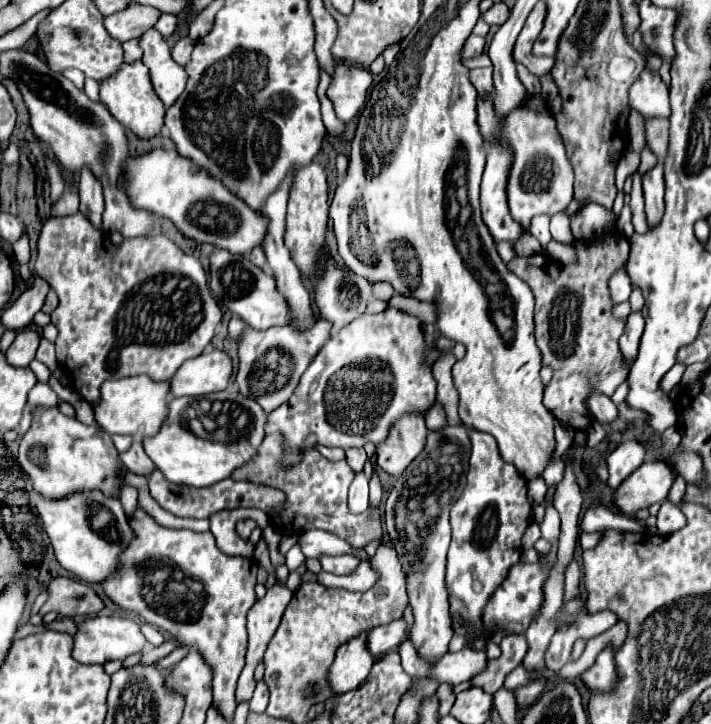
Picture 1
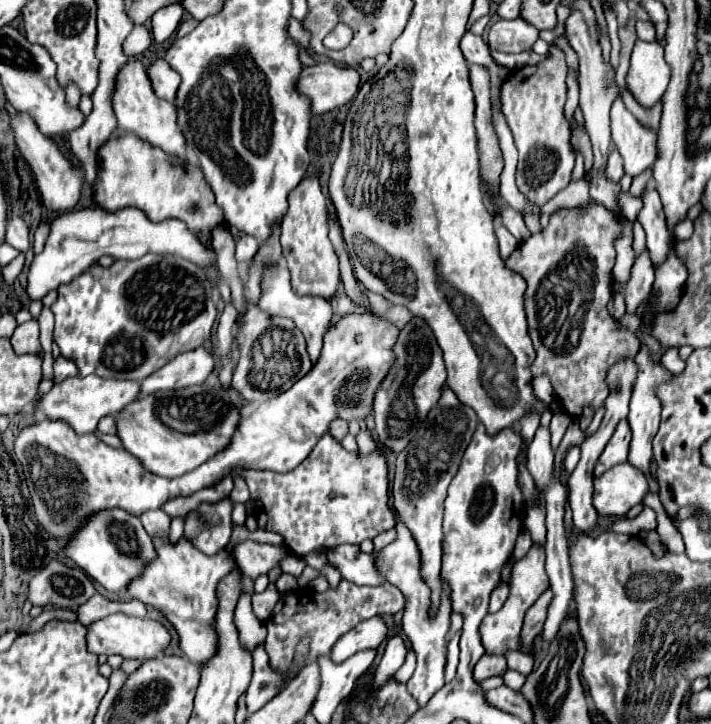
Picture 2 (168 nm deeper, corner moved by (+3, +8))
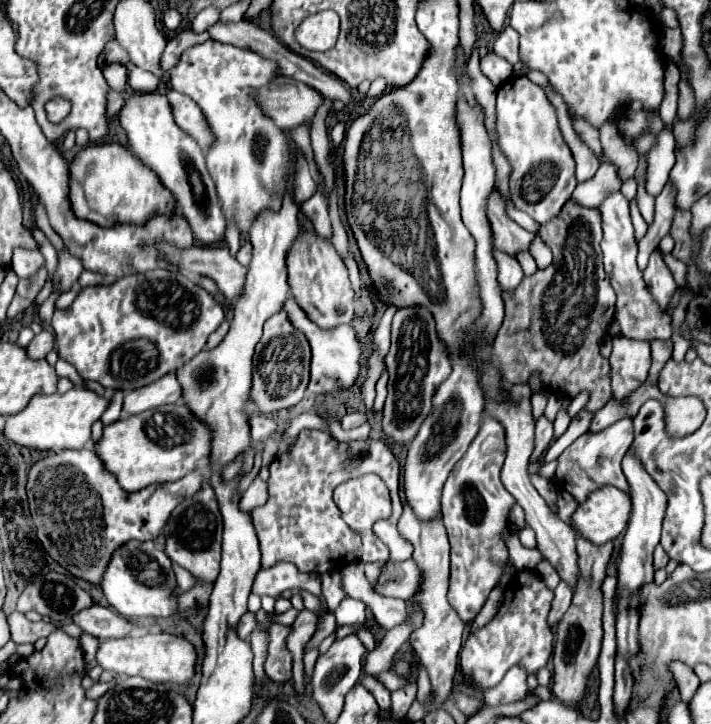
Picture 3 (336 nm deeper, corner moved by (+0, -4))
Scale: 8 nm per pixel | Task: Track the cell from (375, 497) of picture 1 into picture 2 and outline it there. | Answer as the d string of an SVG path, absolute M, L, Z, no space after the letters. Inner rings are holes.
M361 430L355 436L355 440L357 440L357 446L359 446L361 454L369 454L369 452L373 452L377 448L377 444L375 444L375 440L371 436L371 430Z

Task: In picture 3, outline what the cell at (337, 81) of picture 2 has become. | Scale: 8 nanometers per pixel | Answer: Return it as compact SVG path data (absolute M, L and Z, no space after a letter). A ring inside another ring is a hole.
M278 76L274 84L262 88L260 98L264 112L286 132L300 124L310 124L326 100L318 90L296 80L286 80L286 76Z

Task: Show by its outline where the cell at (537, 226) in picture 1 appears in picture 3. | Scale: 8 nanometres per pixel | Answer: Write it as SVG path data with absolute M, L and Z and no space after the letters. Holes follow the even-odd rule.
M488 52L480 58L480 70L494 86L500 86L504 80L512 78L512 64L508 64L494 52Z

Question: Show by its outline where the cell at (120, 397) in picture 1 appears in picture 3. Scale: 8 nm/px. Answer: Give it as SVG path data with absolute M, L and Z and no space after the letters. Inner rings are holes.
M72 388L66 394L50 394L50 396L34 396L30 404L14 416L6 418L6 428L4 434L12 442L28 448L38 448L38 450L80 450L90 442L90 428L104 410L108 408L110 400L100 396L94 390L84 390L84 388Z

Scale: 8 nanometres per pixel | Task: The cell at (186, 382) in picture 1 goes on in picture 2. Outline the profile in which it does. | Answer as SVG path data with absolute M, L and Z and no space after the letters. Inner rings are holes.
M199 346L191 352L185 352L183 356L175 356L175 360L167 362L155 374L147 376L141 382L139 396L147 396L159 390L175 390L201 384L213 370L215 370L213 356L203 346Z

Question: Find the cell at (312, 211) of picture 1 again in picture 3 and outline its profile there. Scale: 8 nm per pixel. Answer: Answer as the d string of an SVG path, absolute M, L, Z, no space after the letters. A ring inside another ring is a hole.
M300 230L292 248L286 254L288 284L298 306L322 328L334 328L338 324L350 324L354 316L352 286L348 280L348 268L334 250L332 242L320 236L316 230Z

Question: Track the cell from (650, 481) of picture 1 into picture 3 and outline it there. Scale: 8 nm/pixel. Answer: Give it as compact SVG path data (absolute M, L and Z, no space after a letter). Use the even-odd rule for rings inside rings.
M600 488L578 506L572 516L578 534L594 544L614 540L630 520L630 496L618 488Z

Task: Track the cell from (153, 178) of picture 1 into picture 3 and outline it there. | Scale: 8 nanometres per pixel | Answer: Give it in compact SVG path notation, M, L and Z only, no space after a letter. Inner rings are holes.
M118 142L88 146L76 154L74 162L70 162L70 204L78 218L104 228L114 224L146 224L154 212L176 212L172 192Z

